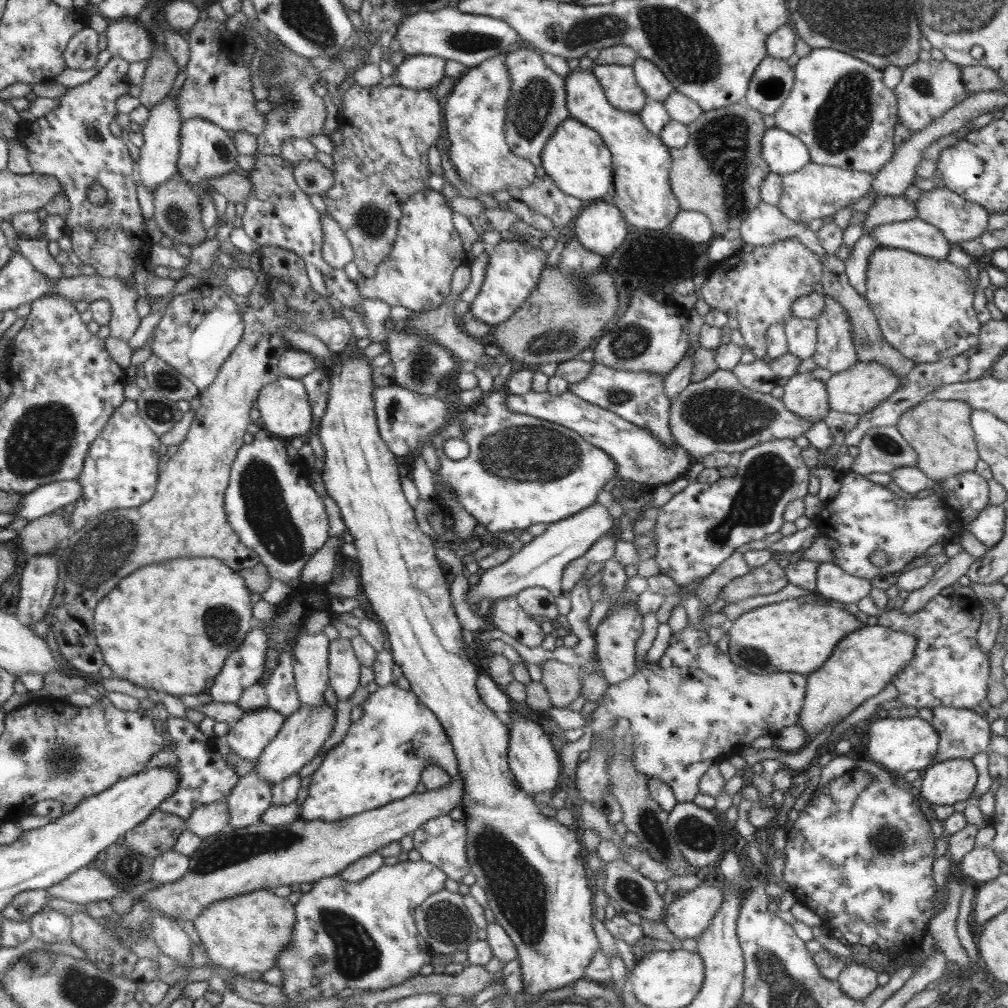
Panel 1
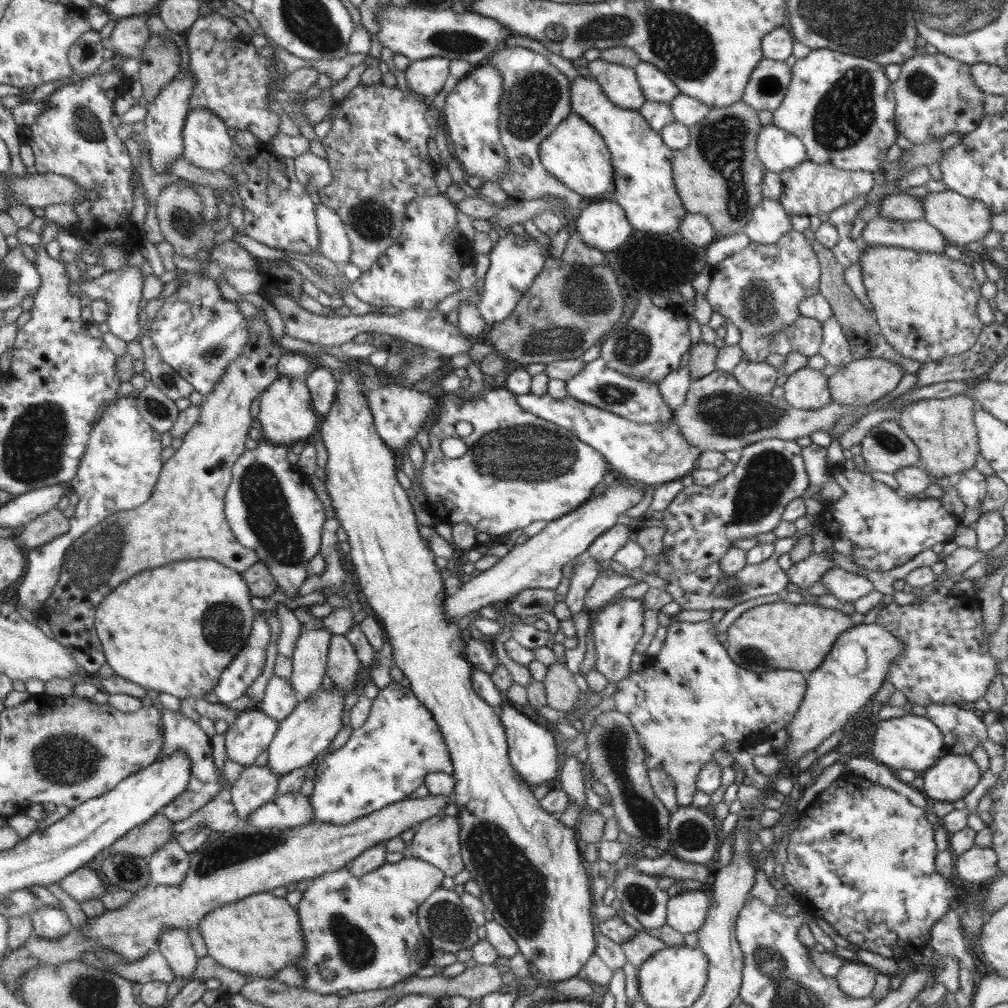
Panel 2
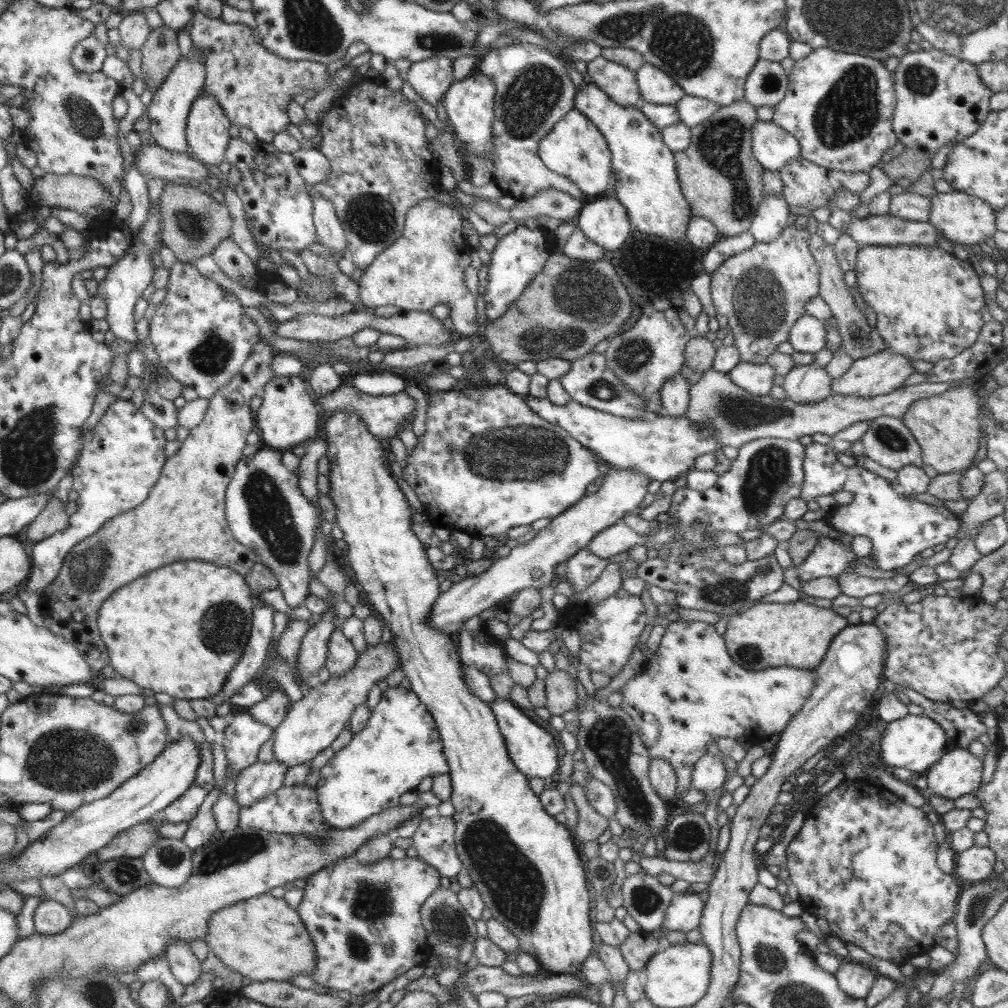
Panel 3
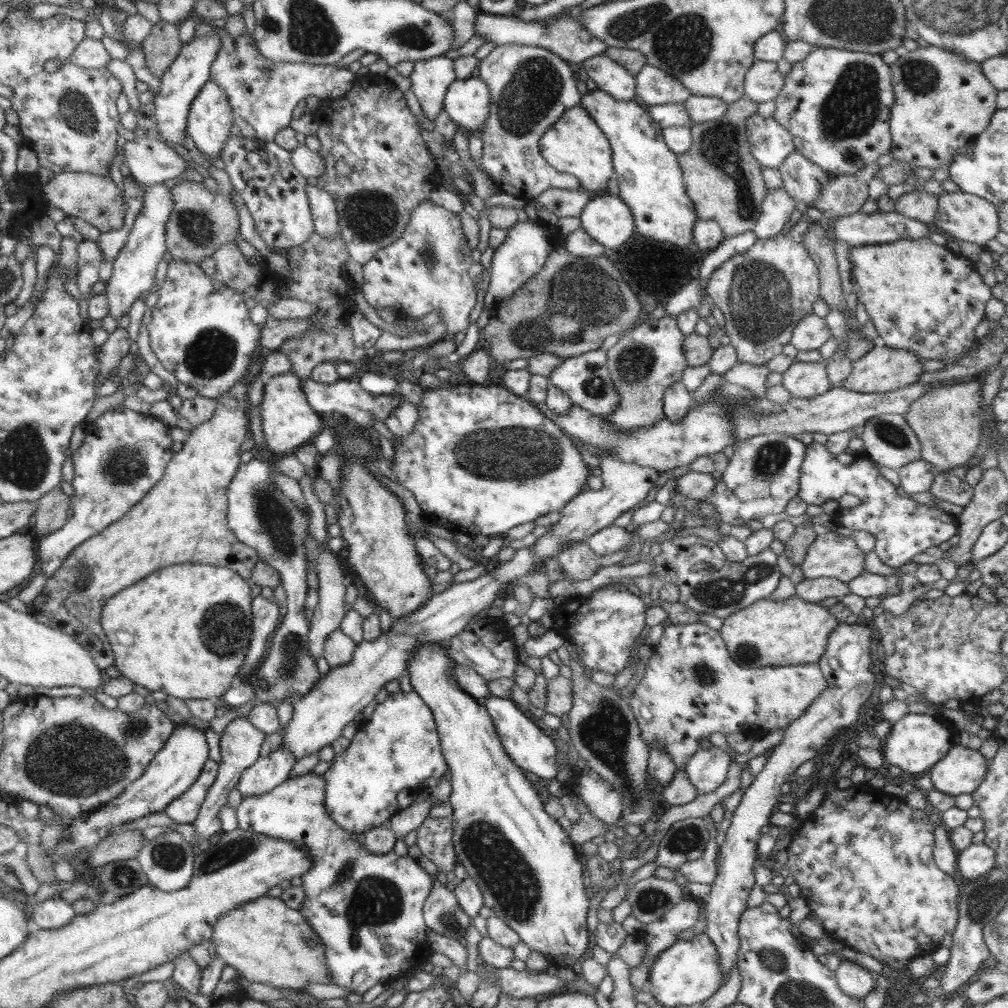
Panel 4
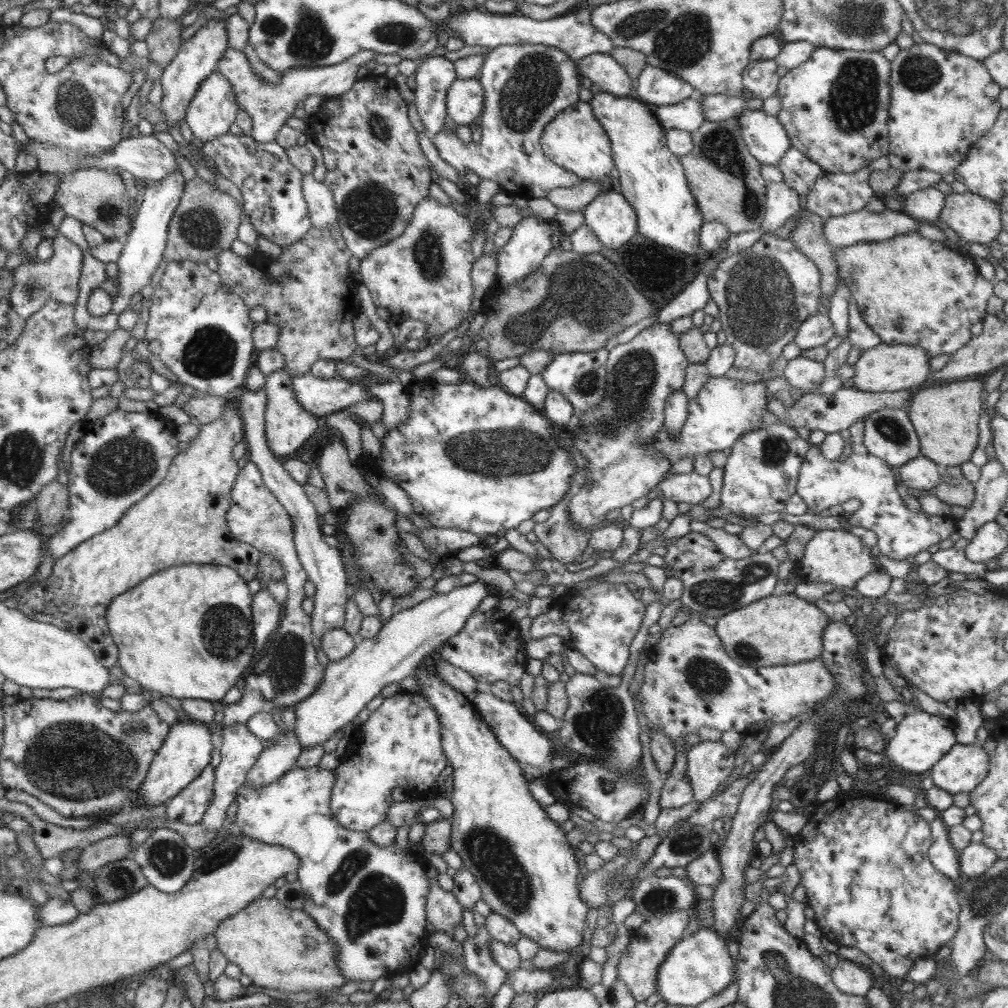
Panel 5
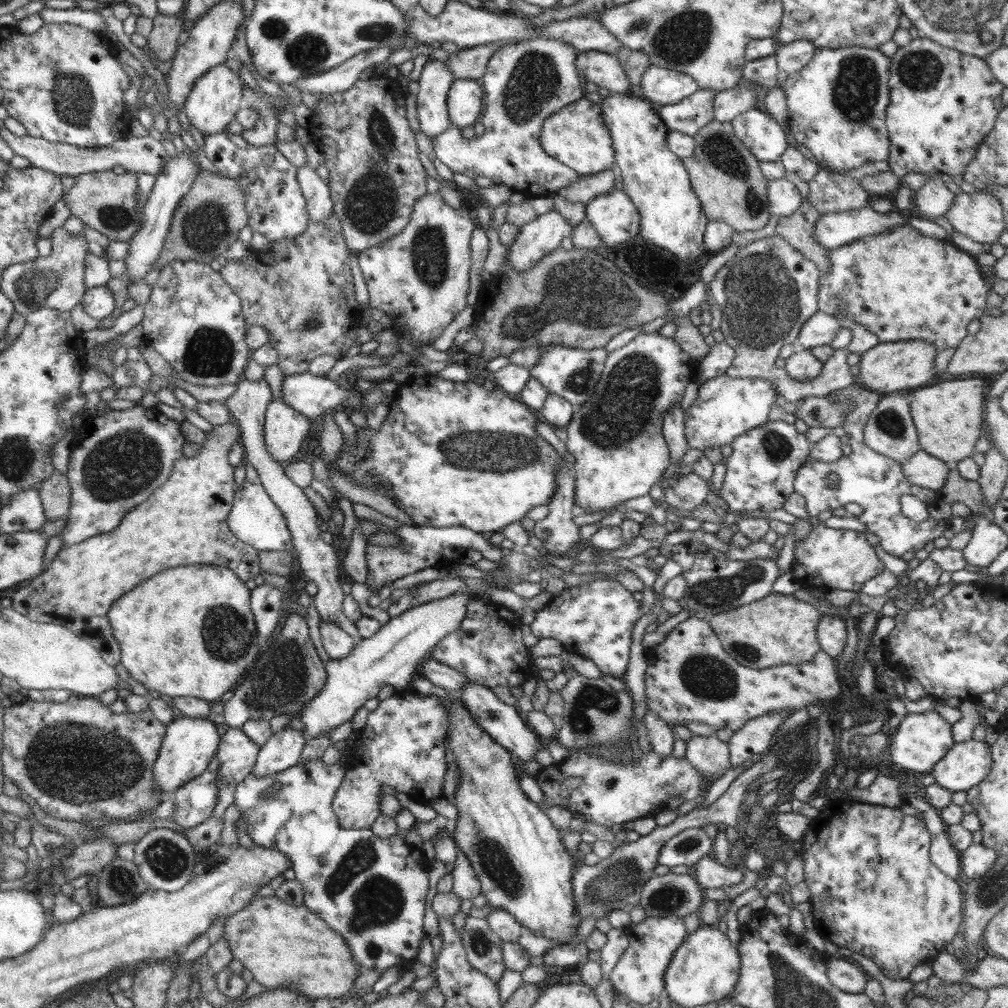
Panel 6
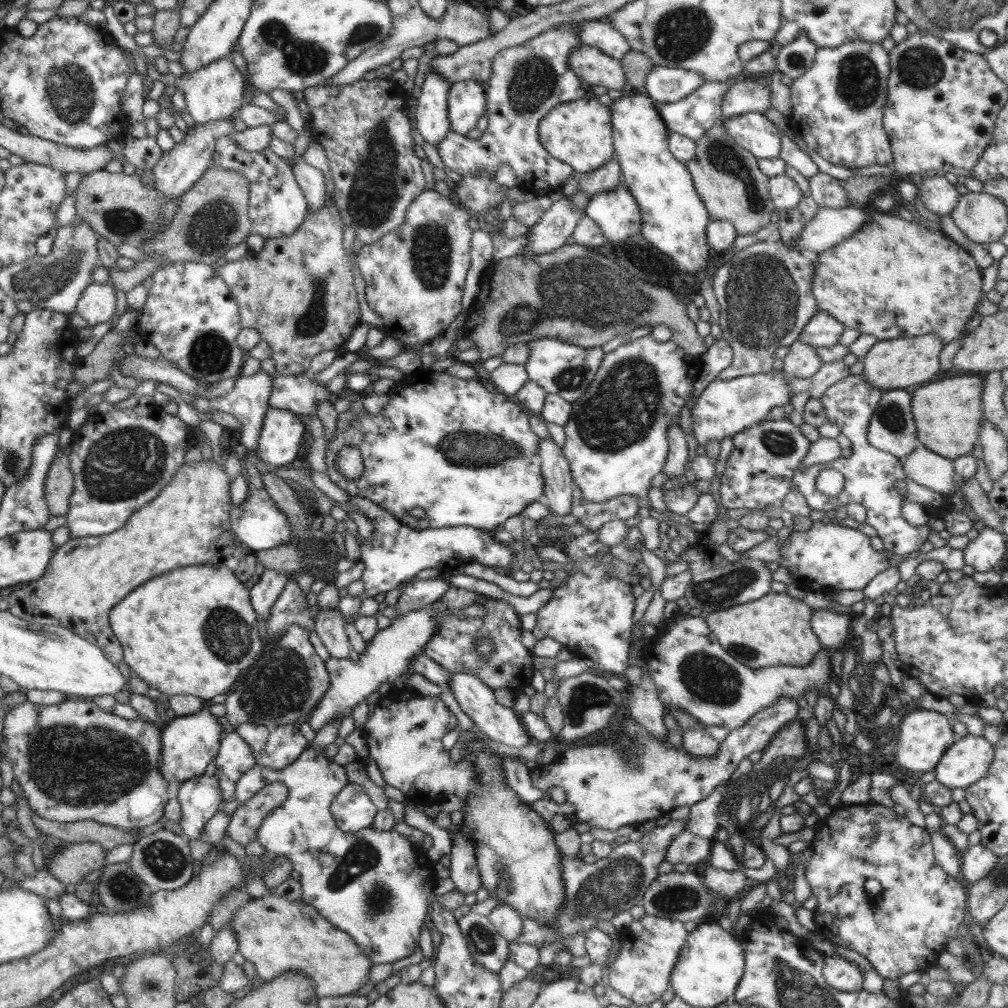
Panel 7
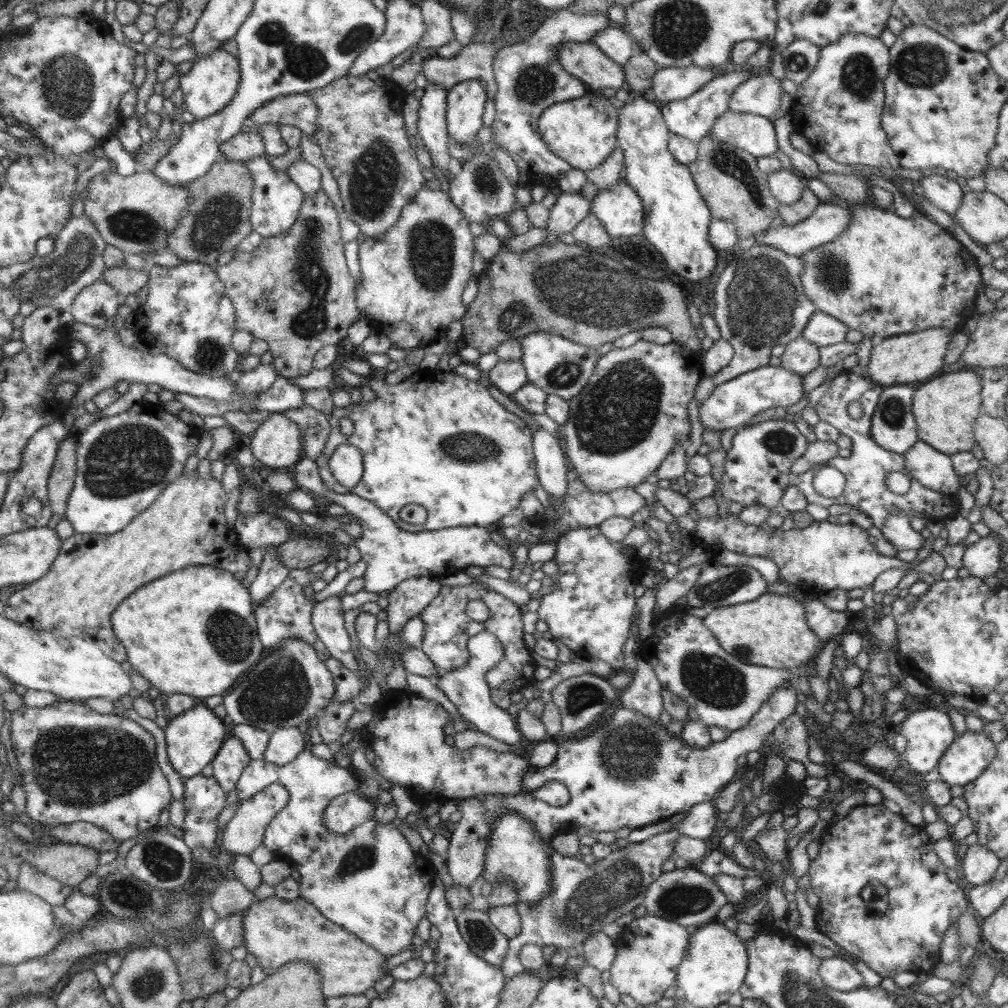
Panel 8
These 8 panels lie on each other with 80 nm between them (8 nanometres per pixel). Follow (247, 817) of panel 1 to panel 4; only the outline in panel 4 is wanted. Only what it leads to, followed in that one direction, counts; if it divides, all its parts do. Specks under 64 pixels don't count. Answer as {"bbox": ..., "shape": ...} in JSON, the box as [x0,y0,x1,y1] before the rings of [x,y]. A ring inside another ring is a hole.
{"bbox":[237,746,294,798],"shape":[[[280,746],[276,752],[269,756],[260,756],[258,761],[246,768],[237,788],[243,798],[270,792],[291,775],[294,765],[294,756]]]}

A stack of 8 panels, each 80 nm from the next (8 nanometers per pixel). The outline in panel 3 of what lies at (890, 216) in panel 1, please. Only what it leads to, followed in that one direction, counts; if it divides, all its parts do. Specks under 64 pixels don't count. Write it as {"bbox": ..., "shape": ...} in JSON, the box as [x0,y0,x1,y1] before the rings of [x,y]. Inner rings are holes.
{"bbox":[888,192,931,222],"shape":[[[902,192],[891,195],[890,210],[888,213],[897,217],[926,222],[929,220],[931,200],[921,194]]]}

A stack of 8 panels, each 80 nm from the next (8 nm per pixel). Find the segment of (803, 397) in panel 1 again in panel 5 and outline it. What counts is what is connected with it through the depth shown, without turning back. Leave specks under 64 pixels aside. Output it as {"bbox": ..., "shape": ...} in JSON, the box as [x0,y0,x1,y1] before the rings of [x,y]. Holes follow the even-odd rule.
{"bbox":[782,355,825,392],"shape":[[[799,355],[788,361],[782,371],[786,384],[790,383],[798,392],[817,392],[825,375],[823,362]]]}

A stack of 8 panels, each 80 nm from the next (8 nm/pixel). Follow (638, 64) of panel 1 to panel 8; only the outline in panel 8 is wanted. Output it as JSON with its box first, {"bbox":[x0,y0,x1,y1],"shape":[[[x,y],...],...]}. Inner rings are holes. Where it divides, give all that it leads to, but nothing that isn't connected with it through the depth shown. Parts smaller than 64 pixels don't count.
{"bbox":[649,66,717,104],"shape":[[[696,66],[658,67],[652,77],[649,96],[659,104],[682,100],[692,96],[699,88],[717,77],[717,72]]]}

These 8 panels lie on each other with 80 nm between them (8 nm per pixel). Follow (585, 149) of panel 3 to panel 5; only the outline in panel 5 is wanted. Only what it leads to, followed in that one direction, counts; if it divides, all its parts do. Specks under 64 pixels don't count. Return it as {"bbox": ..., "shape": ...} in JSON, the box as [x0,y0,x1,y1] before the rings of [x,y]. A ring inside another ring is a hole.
{"bbox":[539,100,618,186],"shape":[[[579,100],[558,113],[547,124],[539,144],[552,162],[581,179],[609,186],[610,178],[618,178],[609,138],[596,120],[588,101]]]}

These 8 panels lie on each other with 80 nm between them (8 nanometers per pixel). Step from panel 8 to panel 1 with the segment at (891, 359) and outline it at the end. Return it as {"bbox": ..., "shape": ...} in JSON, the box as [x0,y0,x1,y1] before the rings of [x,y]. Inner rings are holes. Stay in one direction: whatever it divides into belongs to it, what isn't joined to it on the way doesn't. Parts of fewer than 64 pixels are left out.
{"bbox":[825,361,900,415],"shape":[[[858,361],[856,365],[848,370],[836,374],[832,373],[825,385],[832,410],[861,415],[872,410],[888,398],[899,387],[899,383],[900,380],[897,376],[879,362]]]}

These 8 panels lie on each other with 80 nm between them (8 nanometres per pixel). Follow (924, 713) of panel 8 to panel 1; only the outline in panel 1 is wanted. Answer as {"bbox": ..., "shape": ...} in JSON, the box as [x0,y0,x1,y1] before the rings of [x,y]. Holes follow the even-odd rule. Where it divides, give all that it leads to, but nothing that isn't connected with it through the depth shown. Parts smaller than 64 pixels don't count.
{"bbox":[866,715,939,776],"shape":[[[918,715],[880,718],[866,724],[869,733],[868,752],[872,761],[894,775],[901,776],[909,770],[923,772],[935,762],[939,743],[938,733],[932,724]]]}

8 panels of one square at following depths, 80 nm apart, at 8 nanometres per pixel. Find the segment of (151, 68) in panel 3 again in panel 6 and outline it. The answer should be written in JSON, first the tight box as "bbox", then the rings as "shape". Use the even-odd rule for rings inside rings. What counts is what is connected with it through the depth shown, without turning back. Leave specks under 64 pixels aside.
{"bbox":[147,13,183,62],"shape":[[[158,13],[158,16],[154,18],[153,30],[147,37],[147,45],[160,61],[168,62],[176,55],[183,23],[181,16],[166,16],[166,14]]]}

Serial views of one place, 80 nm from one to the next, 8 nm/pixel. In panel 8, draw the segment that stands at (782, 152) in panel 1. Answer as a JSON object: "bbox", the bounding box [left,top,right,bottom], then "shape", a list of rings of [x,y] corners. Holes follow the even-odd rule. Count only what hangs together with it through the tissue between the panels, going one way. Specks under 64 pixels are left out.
{"bbox":[709,109,779,157],"shape":[[[728,109],[715,123],[709,132],[712,137],[741,147],[755,157],[775,155],[779,149],[775,127],[769,118]]]}

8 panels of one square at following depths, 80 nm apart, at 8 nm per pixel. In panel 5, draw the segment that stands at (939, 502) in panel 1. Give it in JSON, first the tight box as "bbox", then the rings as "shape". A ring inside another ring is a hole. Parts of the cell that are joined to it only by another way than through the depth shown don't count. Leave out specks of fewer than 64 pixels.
{"bbox":[796,420,957,561],"shape":[[[857,420],[849,426],[851,445],[845,461],[828,460],[814,450],[807,453],[801,464],[796,493],[807,505],[807,513],[812,515],[819,515],[821,511],[852,499],[859,500],[862,503],[860,509],[846,515],[848,524],[875,532],[880,554],[890,560],[904,561],[908,556],[926,551],[930,546],[950,538],[957,531],[956,521],[952,517],[929,516],[922,510],[919,513],[908,510],[896,490],[894,476],[897,469],[868,452],[863,445],[863,421]]]}

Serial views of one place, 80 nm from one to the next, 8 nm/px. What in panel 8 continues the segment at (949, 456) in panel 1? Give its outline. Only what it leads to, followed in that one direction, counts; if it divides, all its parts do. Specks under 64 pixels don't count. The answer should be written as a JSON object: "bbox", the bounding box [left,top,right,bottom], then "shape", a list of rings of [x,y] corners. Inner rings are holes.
{"bbox":[913,368,982,455],"shape":[[[970,368],[943,374],[915,388],[913,415],[918,427],[917,437],[947,455],[970,452],[977,444],[973,426],[982,414],[981,390],[979,372]]]}

